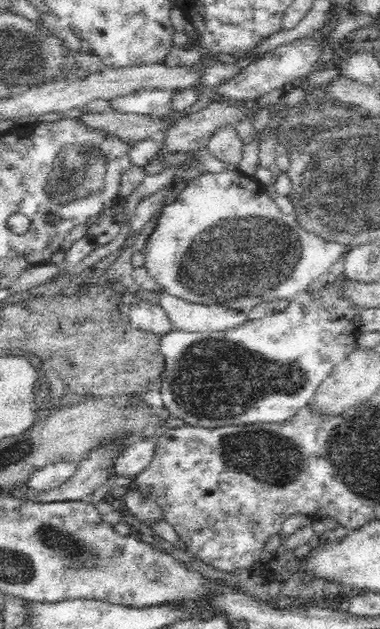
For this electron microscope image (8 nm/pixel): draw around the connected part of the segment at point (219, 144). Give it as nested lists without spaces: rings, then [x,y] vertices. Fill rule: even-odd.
[[[223,127],[215,131],[207,149],[229,169],[238,171],[243,161],[244,138],[236,134],[234,127]]]

